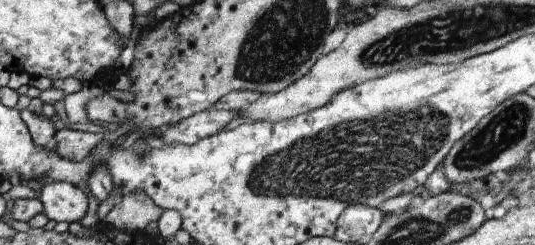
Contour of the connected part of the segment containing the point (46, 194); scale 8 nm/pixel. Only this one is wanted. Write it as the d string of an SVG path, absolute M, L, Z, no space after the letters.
M51 182L45 184L37 193L41 203L44 203L44 214L54 222L79 222L88 213L88 195L79 185L69 182Z

